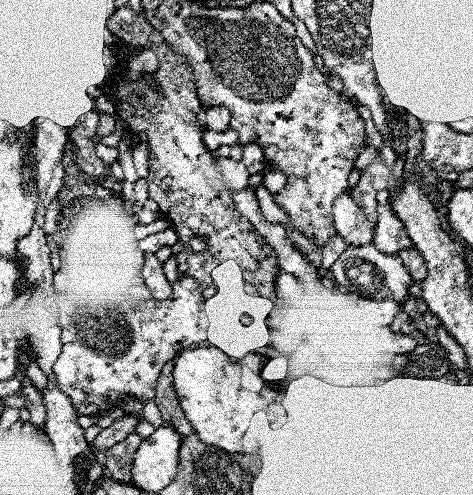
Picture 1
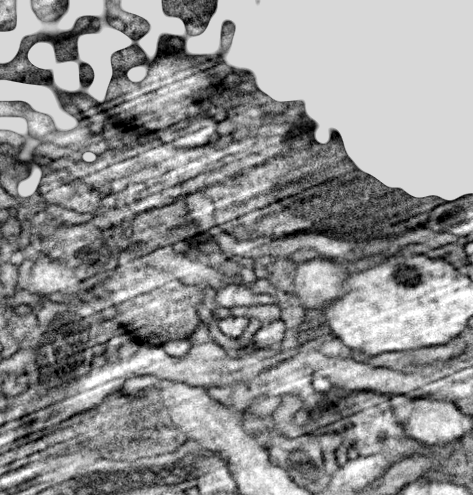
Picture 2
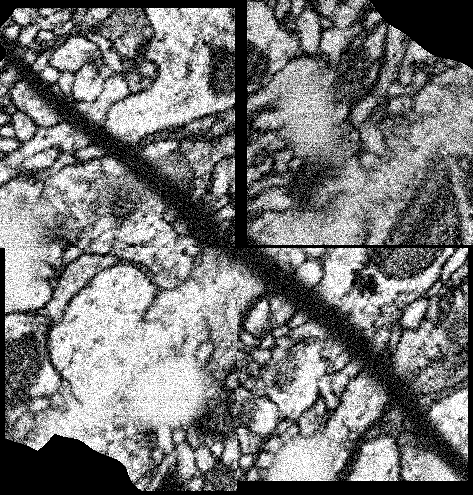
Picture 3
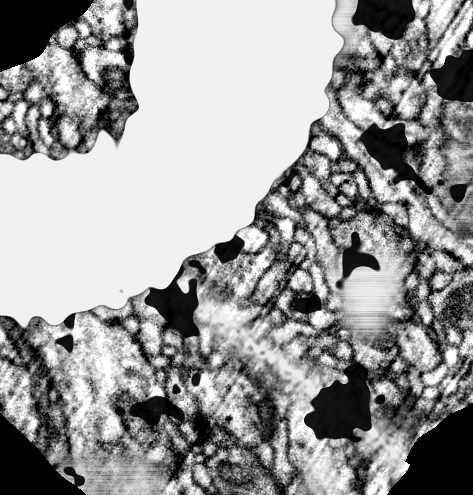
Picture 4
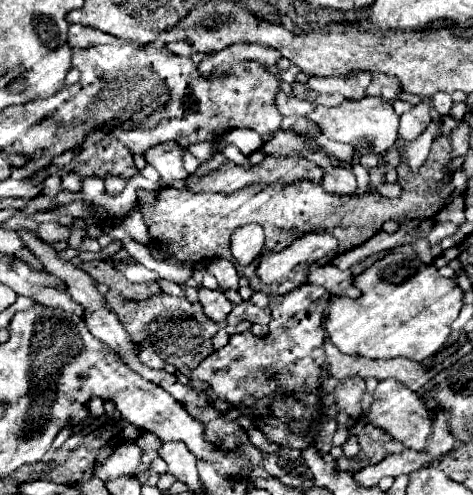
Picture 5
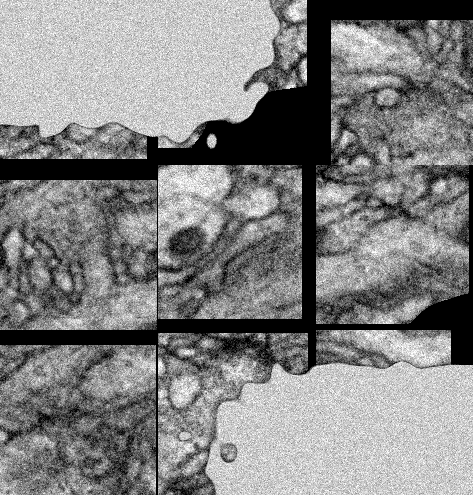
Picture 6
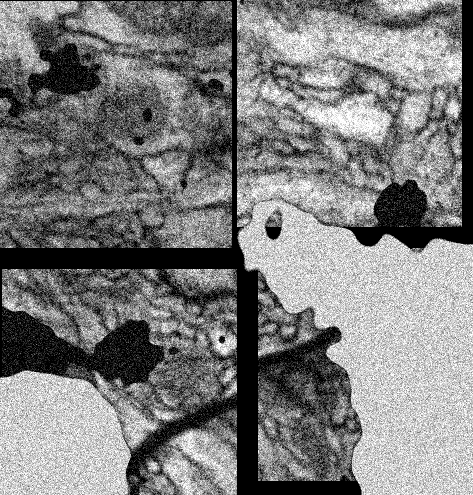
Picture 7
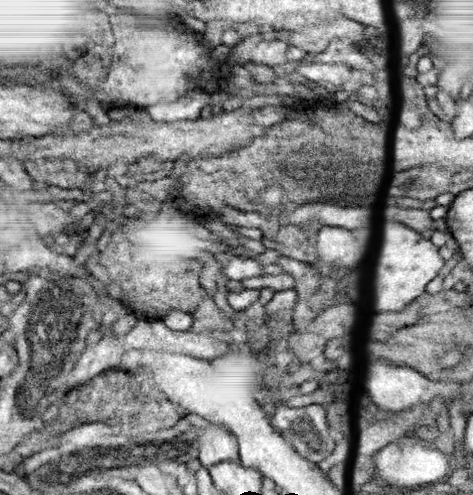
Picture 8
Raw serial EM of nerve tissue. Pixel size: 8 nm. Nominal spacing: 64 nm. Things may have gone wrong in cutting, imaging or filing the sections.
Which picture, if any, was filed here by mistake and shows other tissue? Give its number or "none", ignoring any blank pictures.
none

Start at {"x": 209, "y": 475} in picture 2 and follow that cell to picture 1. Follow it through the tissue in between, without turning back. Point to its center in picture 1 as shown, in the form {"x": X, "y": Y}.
{"x": 0, "y": 293}

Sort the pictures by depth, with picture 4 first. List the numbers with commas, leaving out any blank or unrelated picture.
4, 2, 8, 6, 7, 5, 3, 1

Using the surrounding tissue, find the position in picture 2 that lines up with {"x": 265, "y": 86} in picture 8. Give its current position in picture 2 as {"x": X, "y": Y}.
{"x": 274, "y": 116}

